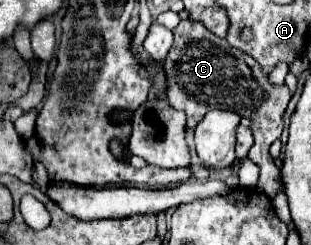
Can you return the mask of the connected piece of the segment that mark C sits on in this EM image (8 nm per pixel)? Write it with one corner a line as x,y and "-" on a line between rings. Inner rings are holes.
192,19
180,21
180,25
174,29
174,43
162,63
162,69
166,77
166,101
174,109
186,113
188,131
194,129
196,123
200,123
212,109
236,111
240,117
250,117
254,145
248,157
260,167
256,189
270,199
284,191
280,169
274,165
268,147
282,135
282,115
290,101
288,87
270,87
268,77
262,75
262,69
254,59
242,55
242,51
234,51
234,47
228,47
224,37
210,33
202,23

